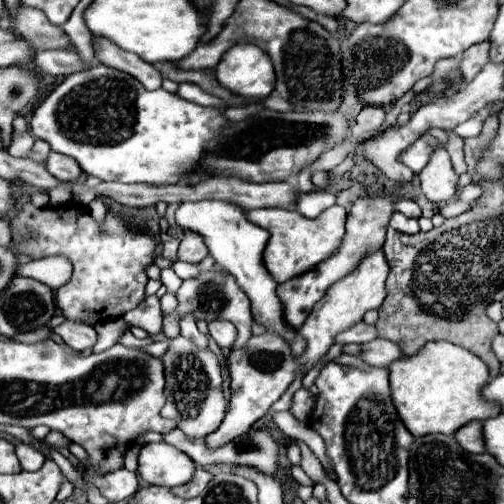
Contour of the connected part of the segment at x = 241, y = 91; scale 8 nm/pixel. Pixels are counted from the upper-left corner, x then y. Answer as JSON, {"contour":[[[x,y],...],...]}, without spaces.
{"contour":[[[235,44],[219,60],[217,80],[239,96],[263,98],[275,88],[275,70],[269,54],[255,44]]]}

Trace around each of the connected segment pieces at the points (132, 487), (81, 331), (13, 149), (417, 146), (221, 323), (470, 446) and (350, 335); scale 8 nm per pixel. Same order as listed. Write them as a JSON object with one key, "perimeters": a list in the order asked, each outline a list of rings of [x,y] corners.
{"perimeters":[[[[119,468],[115,472],[109,472],[107,476],[99,476],[99,478],[89,478],[91,484],[95,484],[99,488],[99,492],[111,500],[111,502],[121,502],[131,498],[139,486],[137,486],[137,474],[129,472],[125,468]]],[[[65,320],[63,324],[59,324],[57,328],[53,328],[67,346],[83,352],[87,348],[93,348],[95,340],[97,340],[97,332],[93,326],[89,324],[81,324],[81,322],[73,322],[73,320]]],[[[29,132],[23,134],[23,136],[17,136],[17,138],[13,140],[13,144],[9,146],[9,154],[15,156],[15,158],[27,158],[27,156],[31,154],[33,142],[35,142],[35,138],[33,138]]],[[[425,134],[421,138],[417,138],[409,148],[405,148],[399,156],[399,160],[409,166],[415,174],[419,174],[425,164],[427,164],[427,158],[431,156],[431,144],[433,144],[433,138],[431,134]]],[[[211,320],[209,322],[209,334],[215,338],[215,342],[221,348],[231,348],[235,340],[235,326],[227,320]]],[[[469,422],[463,428],[459,428],[459,432],[455,432],[455,438],[459,440],[459,444],[463,444],[463,448],[467,448],[467,452],[485,452],[485,442],[483,442],[483,422]]],[[[359,322],[355,324],[353,328],[349,328],[347,332],[341,332],[337,336],[337,342],[339,344],[349,344],[349,342],[359,342],[359,344],[367,344],[371,340],[377,338],[377,328],[375,326],[369,326],[365,322]]]]}

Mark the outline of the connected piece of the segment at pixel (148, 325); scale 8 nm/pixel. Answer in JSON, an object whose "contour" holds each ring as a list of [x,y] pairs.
{"contour":[[[147,296],[147,300],[143,304],[139,304],[139,308],[127,312],[123,316],[123,320],[129,326],[137,326],[143,328],[149,336],[159,336],[161,334],[161,304],[157,296]]]}

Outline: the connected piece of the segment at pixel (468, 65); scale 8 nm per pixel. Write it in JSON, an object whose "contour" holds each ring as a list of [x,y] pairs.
{"contour":[[[479,42],[467,48],[463,54],[463,78],[471,82],[471,78],[489,62],[489,42]]]}

